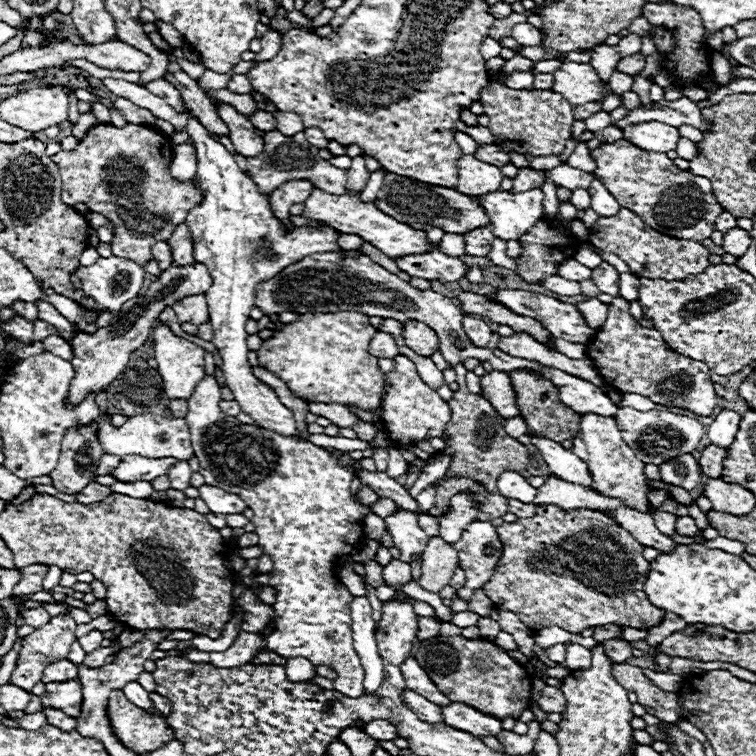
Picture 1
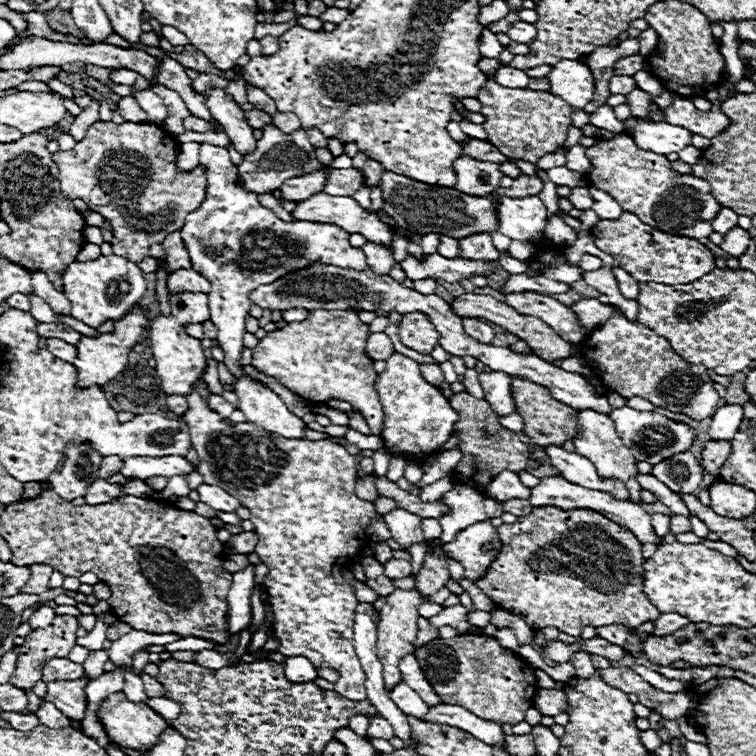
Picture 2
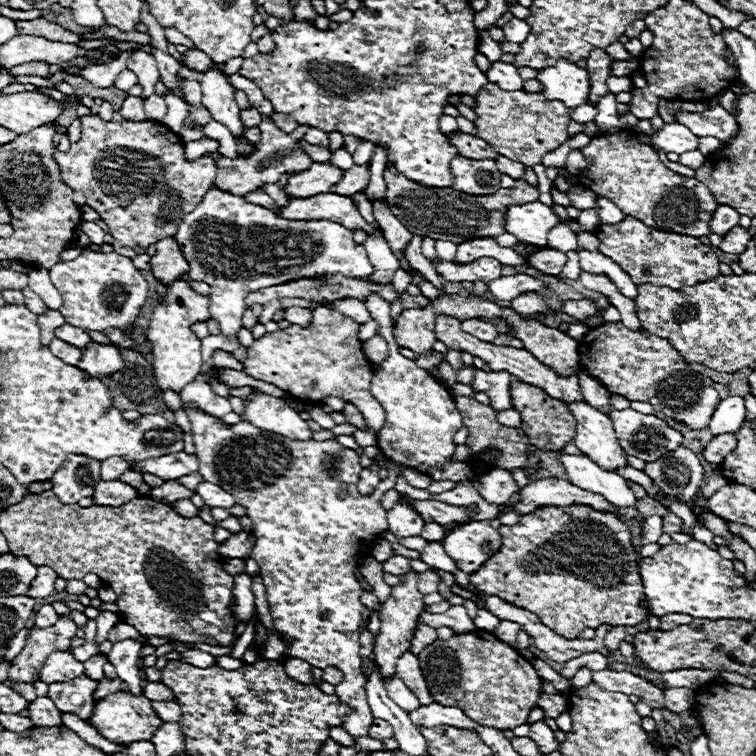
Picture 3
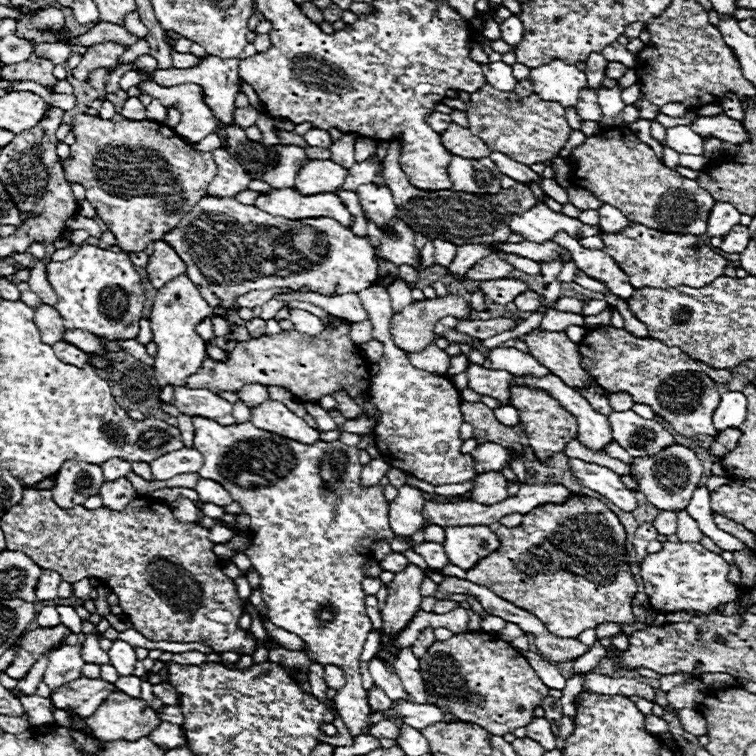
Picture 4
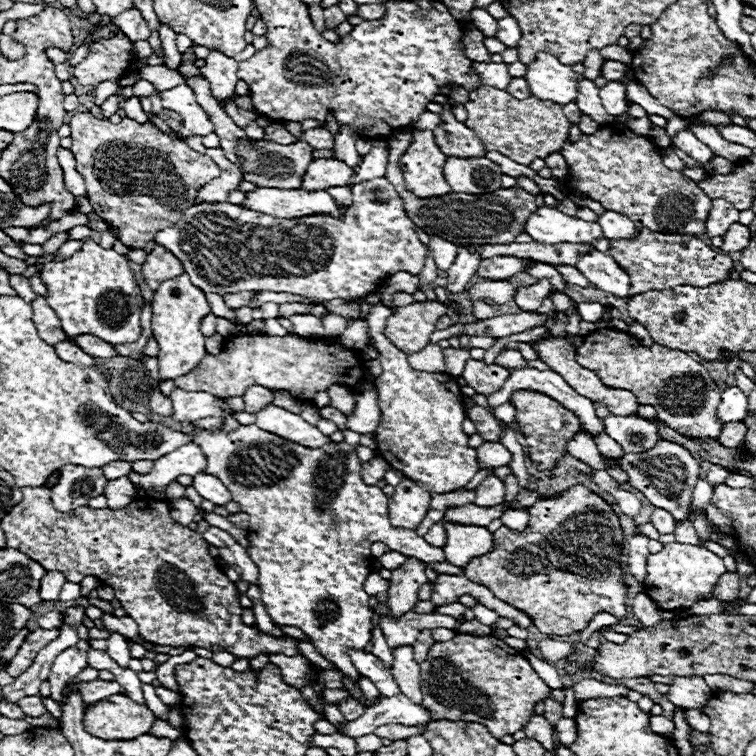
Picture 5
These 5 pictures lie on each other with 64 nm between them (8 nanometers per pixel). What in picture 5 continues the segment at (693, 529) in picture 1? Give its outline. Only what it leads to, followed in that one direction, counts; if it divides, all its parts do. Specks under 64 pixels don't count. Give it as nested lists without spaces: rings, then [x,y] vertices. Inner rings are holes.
[[[656,508],[654,514],[652,514],[652,524],[654,528],[660,532],[660,534],[672,534],[674,528],[676,528],[676,522],[674,522],[674,516],[662,508]]]

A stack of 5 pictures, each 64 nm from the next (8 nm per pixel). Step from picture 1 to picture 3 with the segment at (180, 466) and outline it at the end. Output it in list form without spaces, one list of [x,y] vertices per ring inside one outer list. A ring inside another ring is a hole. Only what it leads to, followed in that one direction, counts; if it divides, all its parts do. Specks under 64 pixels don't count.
[[[176,480],[164,482],[160,488],[152,488],[150,490],[150,498],[156,500],[156,502],[164,502],[164,504],[172,504],[174,500],[190,498],[190,496],[192,496],[192,490],[188,490],[186,486],[182,486]]]

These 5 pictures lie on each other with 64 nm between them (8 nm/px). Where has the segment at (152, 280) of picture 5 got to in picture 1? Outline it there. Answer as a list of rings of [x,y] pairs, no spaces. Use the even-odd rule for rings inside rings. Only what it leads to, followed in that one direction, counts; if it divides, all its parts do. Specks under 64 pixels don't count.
[[[186,224],[178,226],[174,230],[174,234],[168,238],[170,246],[172,246],[172,256],[174,256],[174,264],[176,266],[188,266],[188,264],[194,264],[194,242],[192,242],[192,234],[188,230]]]

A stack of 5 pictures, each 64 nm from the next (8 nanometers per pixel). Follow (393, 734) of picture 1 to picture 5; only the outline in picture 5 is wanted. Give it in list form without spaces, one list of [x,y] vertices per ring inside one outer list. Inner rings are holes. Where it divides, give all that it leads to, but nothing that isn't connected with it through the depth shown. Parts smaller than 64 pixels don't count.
[[[386,724],[386,726],[378,726],[378,730],[374,730],[376,736],[388,738],[388,740],[402,740],[402,738],[408,738],[412,734],[422,734],[422,732],[424,732],[424,728],[398,726],[398,724]]]

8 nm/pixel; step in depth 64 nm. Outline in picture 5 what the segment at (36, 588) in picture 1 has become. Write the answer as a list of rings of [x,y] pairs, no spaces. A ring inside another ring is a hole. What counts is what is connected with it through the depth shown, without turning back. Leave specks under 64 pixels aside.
[[[46,572],[40,582],[40,598],[42,600],[58,600],[60,588],[66,582],[66,578],[58,572]]]

